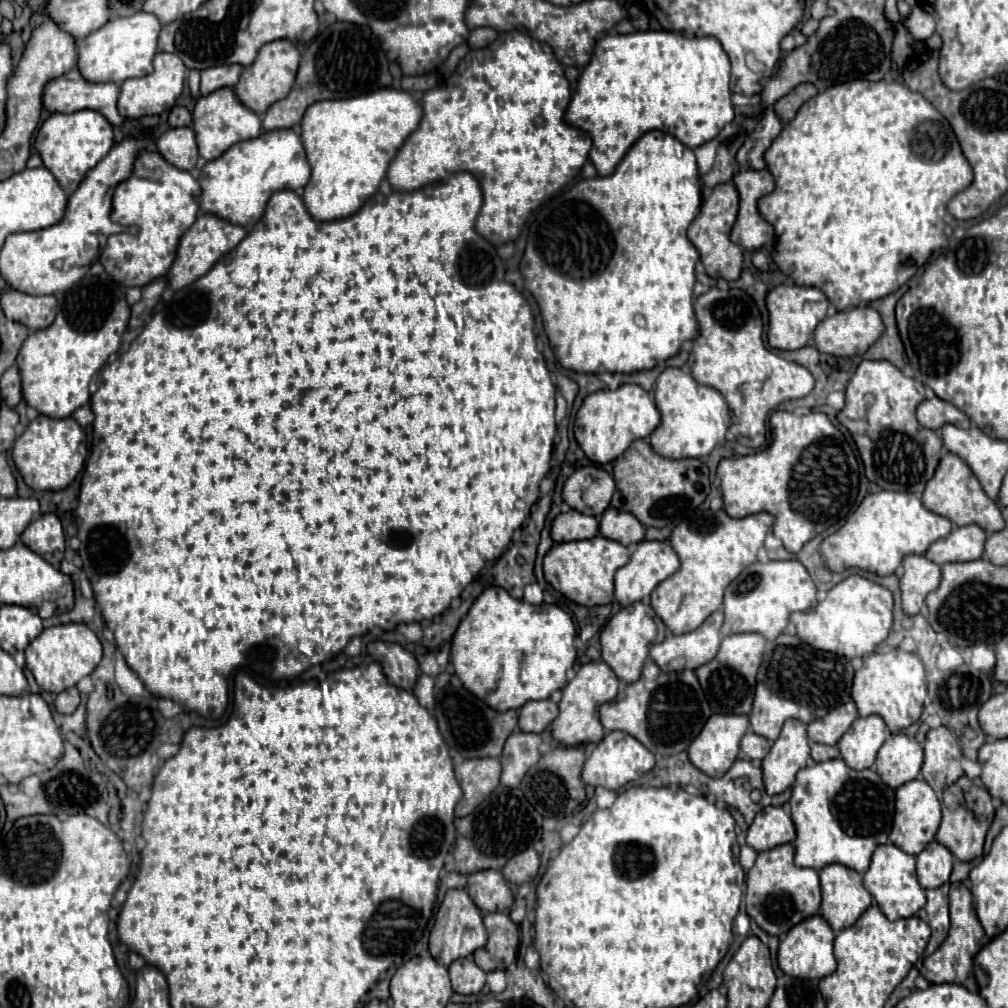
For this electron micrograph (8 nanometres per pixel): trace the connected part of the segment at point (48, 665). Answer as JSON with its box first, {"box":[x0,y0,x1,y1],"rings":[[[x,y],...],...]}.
{"box":[27,624,103,694],"rings":[[[59,624],[45,628],[27,648],[27,668],[33,672],[37,684],[45,692],[59,694],[63,688],[77,686],[77,682],[89,676],[101,662],[103,648],[99,638],[85,624]]]}

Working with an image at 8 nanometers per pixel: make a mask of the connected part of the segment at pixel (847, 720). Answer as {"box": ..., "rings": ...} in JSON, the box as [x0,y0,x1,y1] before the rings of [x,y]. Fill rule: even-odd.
{"box":[807,702,859,744],"rings":[[[853,702],[841,704],[839,708],[831,710],[827,716],[813,720],[807,726],[807,736],[809,740],[819,744],[837,744],[843,732],[847,732],[847,728],[853,724],[857,716],[859,716],[857,706]]]}

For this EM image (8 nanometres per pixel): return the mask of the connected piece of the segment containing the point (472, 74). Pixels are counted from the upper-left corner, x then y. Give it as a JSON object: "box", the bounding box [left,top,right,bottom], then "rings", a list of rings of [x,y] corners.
{"box":[387,32,591,246],"rings":[[[503,32],[487,48],[471,50],[449,80],[425,92],[423,120],[389,164],[387,178],[393,190],[411,192],[443,180],[451,172],[471,172],[483,190],[483,208],[475,222],[477,232],[495,246],[513,242],[529,214],[569,184],[589,158],[591,136],[569,126],[563,118],[569,100],[571,88],[553,50],[527,34]]]}

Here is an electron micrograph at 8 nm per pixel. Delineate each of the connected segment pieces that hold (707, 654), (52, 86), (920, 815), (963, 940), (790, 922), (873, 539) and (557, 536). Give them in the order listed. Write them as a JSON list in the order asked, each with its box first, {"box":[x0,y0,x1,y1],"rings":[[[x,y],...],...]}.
[{"box":[649,612,723,672],"rings":[[[713,612],[697,630],[689,634],[667,634],[661,644],[651,646],[649,656],[665,672],[685,668],[695,670],[717,656],[721,644],[721,626],[723,612]]]},{"box":[43,68,123,126],"rings":[[[77,68],[51,80],[43,94],[43,106],[49,112],[71,114],[83,108],[103,112],[111,124],[121,126],[123,118],[117,112],[119,86],[113,82],[89,82]]]},{"box":[889,778,941,856],"rings":[[[915,778],[897,790],[895,818],[893,818],[893,828],[889,834],[889,840],[897,848],[913,856],[919,854],[935,838],[939,824],[941,824],[941,802],[937,794],[933,792],[933,788],[923,778]]]},{"box":[921,882,989,984],"rings":[[[961,882],[951,884],[949,914],[951,914],[949,936],[945,938],[945,942],[931,956],[925,958],[923,968],[921,968],[921,976],[927,978],[931,984],[945,984],[945,982],[965,984],[969,980],[969,976],[971,976],[975,954],[979,952],[979,948],[983,948],[989,942],[987,934],[983,932],[983,926],[979,924],[979,918],[975,916],[973,896],[971,896],[971,892]]]},{"box":[745,844,821,938],"rings":[[[783,844],[767,852],[759,852],[755,866],[747,872],[745,890],[747,914],[757,922],[761,930],[777,938],[783,938],[793,926],[797,926],[805,918],[817,916],[821,908],[819,874],[811,868],[795,866],[793,858],[795,858],[793,844]]]},{"box":[821,490,951,574],"rings":[[[881,490],[865,496],[859,508],[847,522],[821,542],[821,554],[833,572],[843,568],[861,568],[873,574],[893,574],[909,554],[925,554],[927,548],[951,532],[951,520],[943,518],[921,504],[913,492],[887,492]]]},{"box":[551,510,599,542],"rings":[[[569,510],[559,514],[551,528],[551,538],[555,542],[571,542],[571,540],[587,540],[599,534],[599,522],[595,516],[581,514],[577,510]]]}]

